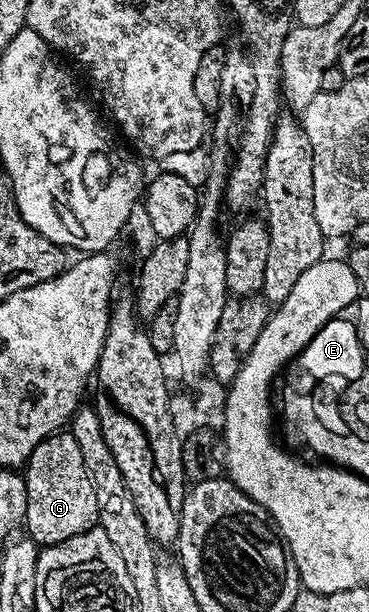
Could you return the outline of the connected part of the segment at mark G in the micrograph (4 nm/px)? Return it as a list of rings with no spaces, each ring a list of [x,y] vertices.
[[[60,430],[55,433],[54,436],[46,436],[41,443],[33,450],[33,454],[25,465],[25,479],[27,483],[28,490],[28,510],[27,517],[25,521],[25,532],[28,537],[31,537],[39,546],[46,546],[49,544],[60,544],[65,542],[69,538],[73,538],[77,534],[82,532],[88,532],[90,528],[96,527],[99,511],[97,510],[97,494],[95,493],[95,487],[93,482],[89,478],[87,473],[87,467],[85,466],[85,458],[81,454],[81,449],[77,447],[77,438],[73,438],[70,434],[70,431]]]

